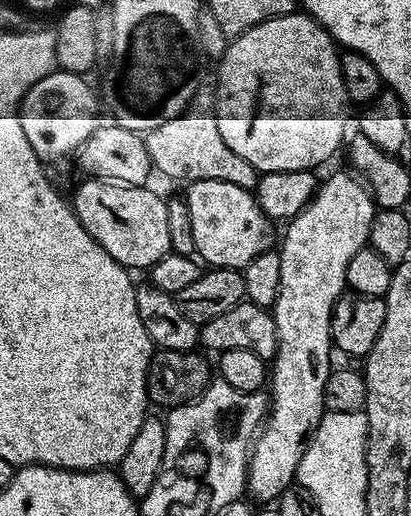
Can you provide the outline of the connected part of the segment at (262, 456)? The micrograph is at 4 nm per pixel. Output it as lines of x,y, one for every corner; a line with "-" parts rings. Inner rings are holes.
338,171
335,175
328,176
323,183
321,180
310,204
285,224
286,236
283,239
281,236
280,239
280,293
272,308
278,330
278,348
268,375
268,414
264,426
253,440
250,460
246,466
246,491
258,499
277,500
295,482
306,440
324,414
324,385
332,370
332,309
334,302
347,290
348,261
352,261
354,254
360,253
360,249
367,246
376,210
369,190
353,174
350,175

